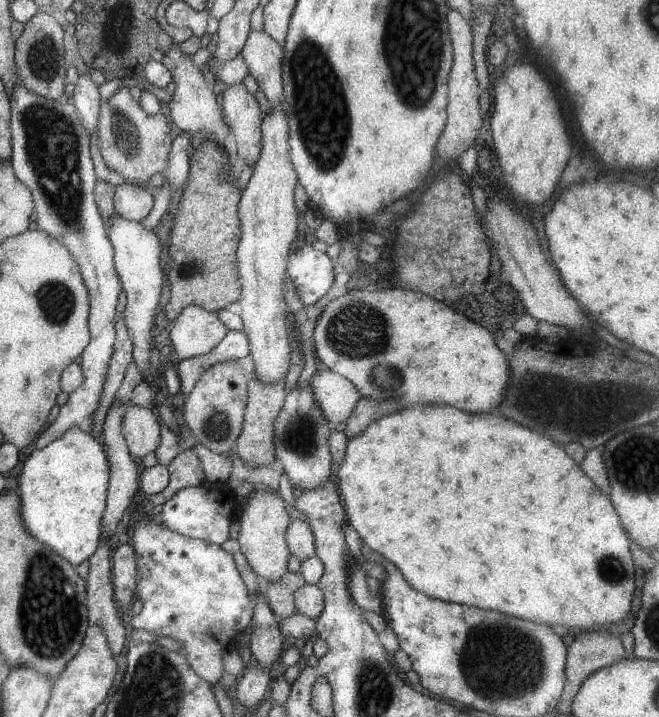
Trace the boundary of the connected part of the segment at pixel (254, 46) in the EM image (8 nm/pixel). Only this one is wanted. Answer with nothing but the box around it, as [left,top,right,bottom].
[240,30,283,106]

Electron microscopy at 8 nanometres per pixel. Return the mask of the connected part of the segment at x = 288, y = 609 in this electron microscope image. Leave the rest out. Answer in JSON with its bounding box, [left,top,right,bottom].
[263,570,304,622]

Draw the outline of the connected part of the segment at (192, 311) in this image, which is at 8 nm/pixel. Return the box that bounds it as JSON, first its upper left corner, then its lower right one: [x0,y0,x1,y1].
[169,305,227,360]

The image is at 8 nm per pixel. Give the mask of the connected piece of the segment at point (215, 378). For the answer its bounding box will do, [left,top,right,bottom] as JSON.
[181,358,251,454]

